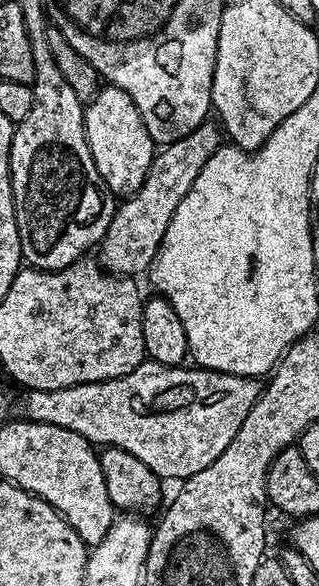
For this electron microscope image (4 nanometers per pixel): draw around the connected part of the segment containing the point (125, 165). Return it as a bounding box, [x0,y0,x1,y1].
[83,85,157,196]

